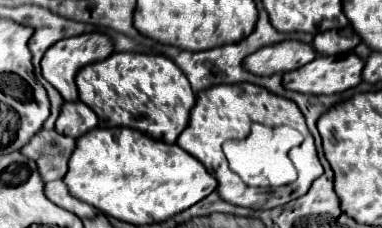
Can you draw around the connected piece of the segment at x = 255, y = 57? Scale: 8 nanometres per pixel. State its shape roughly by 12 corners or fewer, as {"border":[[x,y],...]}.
{"border":[[303,41],[271,43],[245,59],[257,75],[293,71],[315,59]]}

